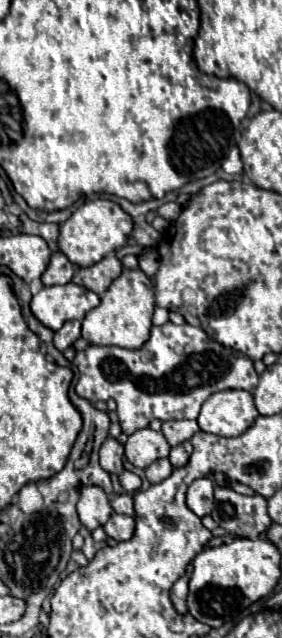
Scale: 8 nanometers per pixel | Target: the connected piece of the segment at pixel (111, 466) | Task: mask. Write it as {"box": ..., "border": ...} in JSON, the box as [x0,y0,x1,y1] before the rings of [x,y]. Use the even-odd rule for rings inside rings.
{"box":[100,438,142,492],"border":[[[108,438],[104,442],[104,446],[100,448],[100,466],[106,472],[116,474],[120,478],[120,486],[126,492],[136,492],[141,487],[142,482],[126,482],[128,476],[132,476],[132,474],[122,466],[122,456],[124,456],[124,448],[114,438]]]}

